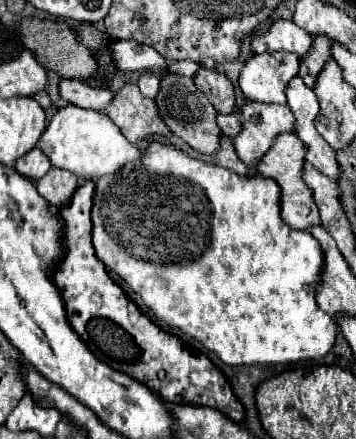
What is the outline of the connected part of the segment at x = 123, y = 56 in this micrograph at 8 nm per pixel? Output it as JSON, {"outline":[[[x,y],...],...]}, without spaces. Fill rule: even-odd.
{"outline":[[[112,40],[110,44],[112,60],[118,70],[166,70],[168,62],[154,52],[154,48],[146,44],[138,44],[136,40]]]}

